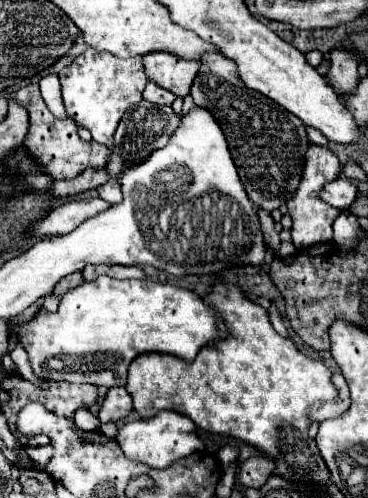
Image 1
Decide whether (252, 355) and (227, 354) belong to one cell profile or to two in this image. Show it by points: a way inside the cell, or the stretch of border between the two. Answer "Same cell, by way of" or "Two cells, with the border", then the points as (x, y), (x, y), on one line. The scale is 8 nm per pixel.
Same cell, by way of (240, 356)

